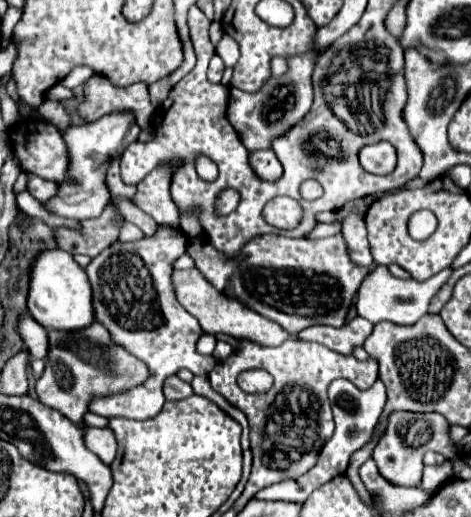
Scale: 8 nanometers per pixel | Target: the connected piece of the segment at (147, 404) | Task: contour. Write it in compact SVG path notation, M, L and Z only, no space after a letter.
M158 227L152 237L144 237L140 243L112 243L86 267L94 291L96 321L110 331L114 343L120 343L126 351L138 359L144 359L152 373L146 383L134 387L132 391L94 399L90 403L92 413L102 417L150 419L166 401L162 393L162 383L166 377L176 375L180 369L188 369L194 375L208 375L216 365L214 357L206 357L196 351L202 327L178 303L176 293L172 291L172 263L186 253L188 241L190 239L184 231Z

